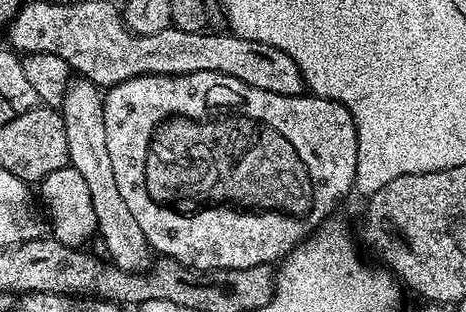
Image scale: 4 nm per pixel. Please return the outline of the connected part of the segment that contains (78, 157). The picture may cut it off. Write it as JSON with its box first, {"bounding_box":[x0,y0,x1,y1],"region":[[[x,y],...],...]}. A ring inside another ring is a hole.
{"bounding_box":[61,79,153,273],"region":[[[75,79],[67,86],[61,112],[65,123],[65,140],[69,143],[69,165],[77,170],[89,187],[98,224],[97,237],[103,240],[108,253],[106,256],[111,264],[130,273],[137,273],[146,270],[152,260],[153,250],[148,245],[145,231],[141,231],[137,219],[129,215],[129,207],[125,207],[121,191],[117,191],[113,162],[109,159],[109,143],[105,143],[103,98],[100,86],[94,85],[92,81]]]}

